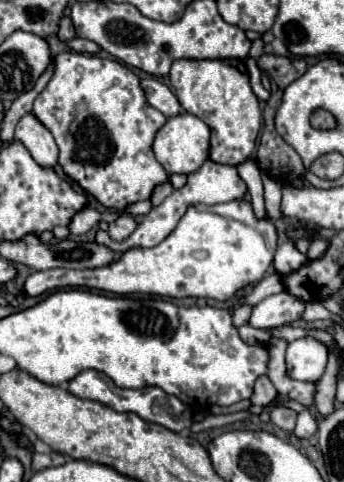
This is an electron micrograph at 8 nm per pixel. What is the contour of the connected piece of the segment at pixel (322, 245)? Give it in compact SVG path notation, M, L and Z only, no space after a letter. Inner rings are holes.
M315 238L315 240L311 240L311 246L309 246L309 250L307 250L307 258L309 260L315 260L315 258L319 258L319 256L323 256L323 252L327 250L327 240L321 240L321 238Z

